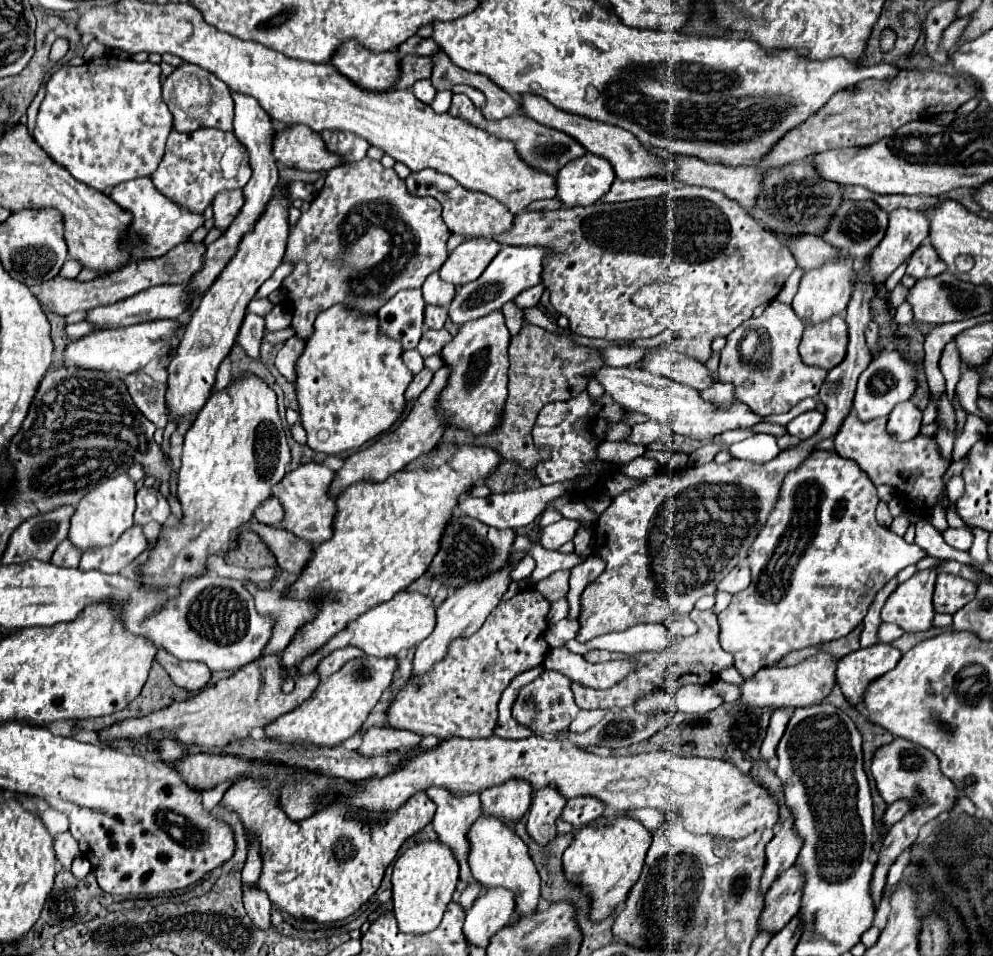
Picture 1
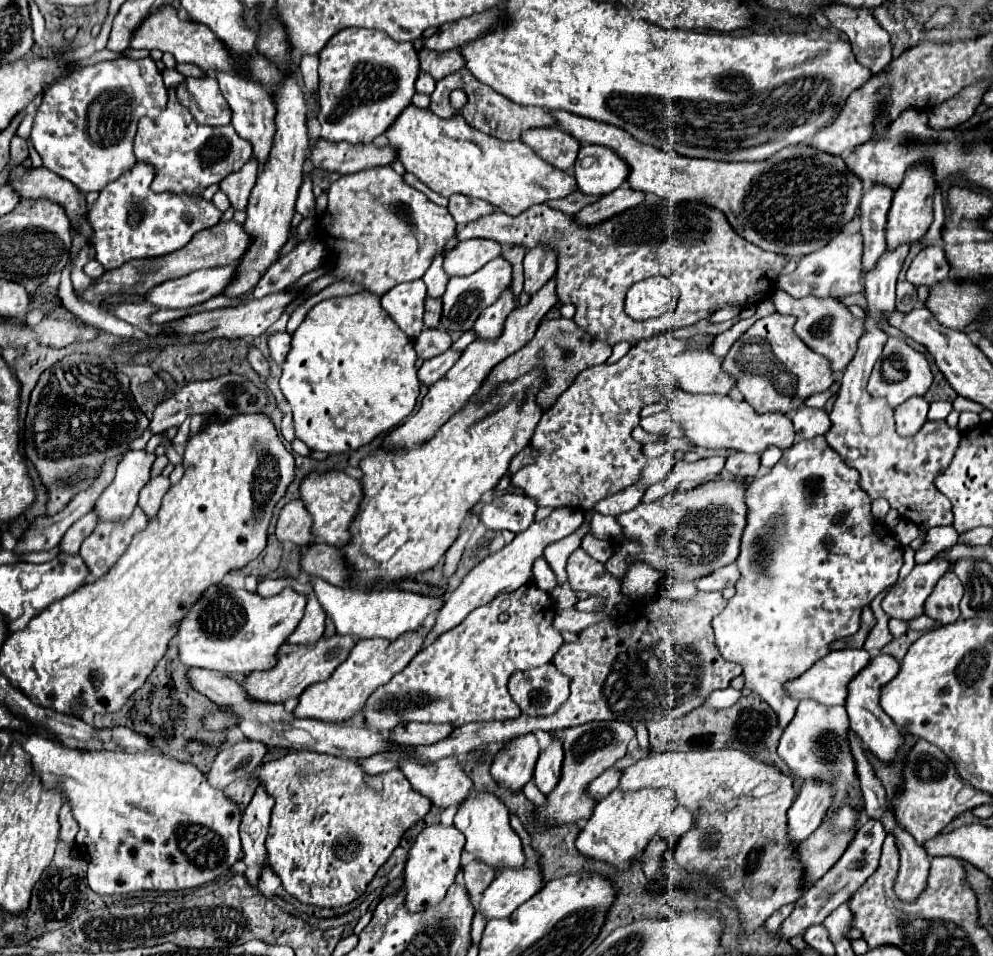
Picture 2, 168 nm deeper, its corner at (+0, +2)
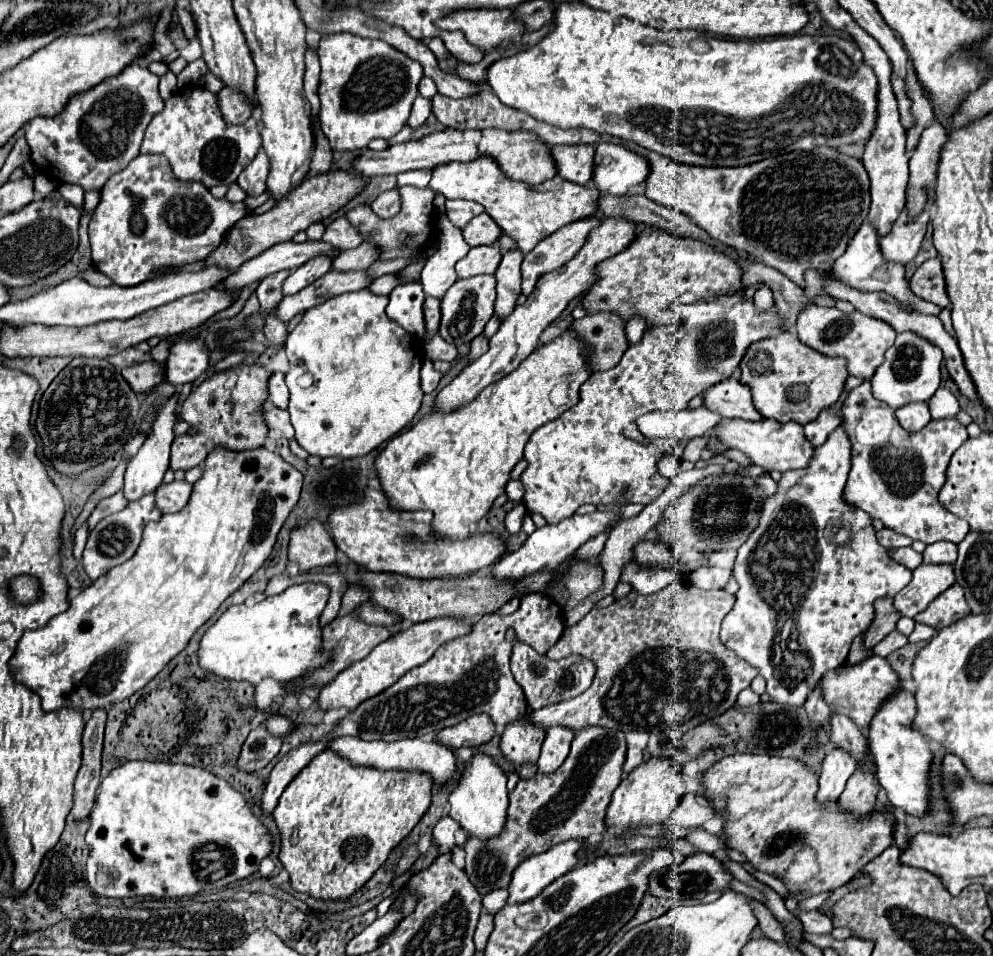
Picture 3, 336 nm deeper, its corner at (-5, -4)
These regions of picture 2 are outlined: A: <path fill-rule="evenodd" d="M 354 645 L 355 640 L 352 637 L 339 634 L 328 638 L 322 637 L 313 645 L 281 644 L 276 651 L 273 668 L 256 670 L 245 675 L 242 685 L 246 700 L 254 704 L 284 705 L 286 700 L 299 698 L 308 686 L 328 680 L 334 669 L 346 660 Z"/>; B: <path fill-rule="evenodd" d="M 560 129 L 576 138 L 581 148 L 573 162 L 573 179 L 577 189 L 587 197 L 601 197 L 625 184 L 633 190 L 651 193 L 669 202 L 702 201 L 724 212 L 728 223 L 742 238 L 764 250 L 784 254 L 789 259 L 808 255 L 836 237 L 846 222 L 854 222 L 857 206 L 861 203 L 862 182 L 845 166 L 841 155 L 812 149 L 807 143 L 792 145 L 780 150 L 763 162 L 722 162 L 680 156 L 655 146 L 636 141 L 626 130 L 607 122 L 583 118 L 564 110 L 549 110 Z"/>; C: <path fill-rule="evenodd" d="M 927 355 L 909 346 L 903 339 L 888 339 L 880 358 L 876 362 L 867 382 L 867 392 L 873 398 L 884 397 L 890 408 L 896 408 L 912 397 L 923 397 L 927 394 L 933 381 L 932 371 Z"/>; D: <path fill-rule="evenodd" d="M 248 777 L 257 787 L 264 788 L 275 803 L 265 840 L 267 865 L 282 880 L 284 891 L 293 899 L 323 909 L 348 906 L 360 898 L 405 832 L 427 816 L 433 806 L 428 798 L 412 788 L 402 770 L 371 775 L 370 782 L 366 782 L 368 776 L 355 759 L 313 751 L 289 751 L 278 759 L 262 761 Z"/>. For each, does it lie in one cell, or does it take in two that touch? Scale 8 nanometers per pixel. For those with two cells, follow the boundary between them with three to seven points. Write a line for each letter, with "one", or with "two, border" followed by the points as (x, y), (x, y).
A: one
B: two, border (581, 145), (593, 143), (609, 147), (627, 166), (628, 170), (624, 181), (626, 183)
C: one
D: one

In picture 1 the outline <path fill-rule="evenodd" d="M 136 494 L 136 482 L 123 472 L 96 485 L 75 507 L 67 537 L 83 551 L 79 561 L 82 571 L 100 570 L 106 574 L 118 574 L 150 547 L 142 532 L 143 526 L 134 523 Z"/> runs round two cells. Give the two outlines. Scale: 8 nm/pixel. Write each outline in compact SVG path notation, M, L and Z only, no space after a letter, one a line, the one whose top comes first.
M126 472L96 485L75 507L67 537L81 551L115 544L120 536L134 525L136 494L136 482Z
M134 523L115 544L83 551L80 568L82 571L100 570L106 574L118 574L150 547L142 531L143 526Z

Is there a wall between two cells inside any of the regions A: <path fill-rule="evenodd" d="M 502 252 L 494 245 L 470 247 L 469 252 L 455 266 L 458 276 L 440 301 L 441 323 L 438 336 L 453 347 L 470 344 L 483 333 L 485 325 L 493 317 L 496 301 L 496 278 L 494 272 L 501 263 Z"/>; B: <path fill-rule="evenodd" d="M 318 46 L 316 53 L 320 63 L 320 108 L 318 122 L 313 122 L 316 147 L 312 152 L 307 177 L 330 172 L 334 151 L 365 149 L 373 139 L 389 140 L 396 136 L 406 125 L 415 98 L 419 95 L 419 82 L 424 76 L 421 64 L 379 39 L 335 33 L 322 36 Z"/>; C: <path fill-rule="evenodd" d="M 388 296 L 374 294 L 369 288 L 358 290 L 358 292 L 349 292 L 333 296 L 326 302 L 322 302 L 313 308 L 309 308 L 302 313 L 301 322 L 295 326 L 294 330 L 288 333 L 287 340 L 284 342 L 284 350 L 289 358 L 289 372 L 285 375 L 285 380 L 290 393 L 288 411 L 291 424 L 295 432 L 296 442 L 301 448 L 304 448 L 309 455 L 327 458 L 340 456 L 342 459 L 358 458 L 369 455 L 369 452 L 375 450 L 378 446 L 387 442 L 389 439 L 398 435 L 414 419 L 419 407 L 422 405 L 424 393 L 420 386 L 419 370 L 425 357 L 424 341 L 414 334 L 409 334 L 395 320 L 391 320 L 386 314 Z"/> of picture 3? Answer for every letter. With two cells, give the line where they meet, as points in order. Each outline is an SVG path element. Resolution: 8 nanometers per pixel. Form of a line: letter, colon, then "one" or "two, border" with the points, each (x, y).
A: two, border (493, 275), (480, 274), (458, 279)
B: two, border (318, 121), (325, 136), (333, 151)
C: one

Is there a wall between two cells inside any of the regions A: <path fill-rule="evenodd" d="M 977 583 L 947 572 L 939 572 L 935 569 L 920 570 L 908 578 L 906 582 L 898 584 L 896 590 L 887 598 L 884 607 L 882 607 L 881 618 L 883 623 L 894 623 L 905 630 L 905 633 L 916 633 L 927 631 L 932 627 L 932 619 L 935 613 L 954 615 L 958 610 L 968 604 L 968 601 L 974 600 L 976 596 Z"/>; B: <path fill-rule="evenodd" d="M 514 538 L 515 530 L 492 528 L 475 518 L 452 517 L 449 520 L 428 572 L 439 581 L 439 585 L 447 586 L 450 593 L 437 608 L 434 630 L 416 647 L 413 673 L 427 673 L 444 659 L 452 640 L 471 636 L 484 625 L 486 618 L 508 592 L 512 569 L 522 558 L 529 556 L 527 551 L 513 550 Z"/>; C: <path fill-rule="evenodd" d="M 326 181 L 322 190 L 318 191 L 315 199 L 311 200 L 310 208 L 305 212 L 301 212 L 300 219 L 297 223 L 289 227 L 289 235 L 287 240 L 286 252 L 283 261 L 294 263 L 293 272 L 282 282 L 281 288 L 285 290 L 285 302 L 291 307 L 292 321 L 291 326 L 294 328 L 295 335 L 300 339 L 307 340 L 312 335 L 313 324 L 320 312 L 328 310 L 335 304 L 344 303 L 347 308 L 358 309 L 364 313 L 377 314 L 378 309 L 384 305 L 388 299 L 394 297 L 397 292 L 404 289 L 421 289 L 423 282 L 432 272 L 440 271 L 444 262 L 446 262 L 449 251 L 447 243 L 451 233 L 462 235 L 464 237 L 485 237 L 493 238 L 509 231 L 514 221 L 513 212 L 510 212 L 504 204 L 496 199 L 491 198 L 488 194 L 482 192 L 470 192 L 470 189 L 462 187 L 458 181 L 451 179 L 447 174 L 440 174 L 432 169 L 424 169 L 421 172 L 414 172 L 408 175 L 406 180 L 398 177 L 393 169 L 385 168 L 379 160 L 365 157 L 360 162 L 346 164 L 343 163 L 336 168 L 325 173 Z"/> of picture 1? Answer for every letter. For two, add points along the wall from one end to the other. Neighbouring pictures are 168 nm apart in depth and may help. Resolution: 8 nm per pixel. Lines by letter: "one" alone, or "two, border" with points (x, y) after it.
A: two, border (937, 573), (932, 592), (932, 605), (935, 612)
B: two, border (512, 549), (507, 562), (498, 570), (482, 578), (469, 581), (450, 592)
C: two, border (405, 181), (406, 188), (412, 194), (431, 196), (439, 203), (443, 221), (450, 233)

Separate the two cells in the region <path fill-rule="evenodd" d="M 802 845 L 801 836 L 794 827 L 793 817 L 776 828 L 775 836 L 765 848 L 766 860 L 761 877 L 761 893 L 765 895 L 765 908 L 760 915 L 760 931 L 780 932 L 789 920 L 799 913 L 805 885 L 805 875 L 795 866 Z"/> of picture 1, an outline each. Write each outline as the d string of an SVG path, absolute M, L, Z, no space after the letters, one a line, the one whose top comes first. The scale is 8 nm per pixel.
M793 817L776 828L775 836L765 848L766 860L761 877L761 893L768 892L778 875L794 866L802 845L801 836L794 827Z
M794 865L780 873L765 895L765 908L760 915L760 931L780 932L799 913L805 875Z

